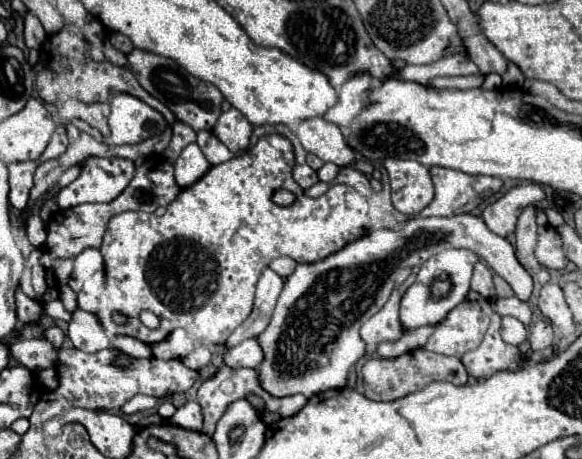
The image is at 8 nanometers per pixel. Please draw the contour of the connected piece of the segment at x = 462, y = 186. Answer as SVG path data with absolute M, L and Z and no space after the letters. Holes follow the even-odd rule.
M432 166L430 174L432 174L436 196L434 196L432 204L420 212L420 216L454 216L474 196L478 198L480 194L484 194L488 190L496 192L504 184L500 178L470 176L470 174L450 170L450 168L440 168L440 166ZM478 178L482 180L482 184Z

